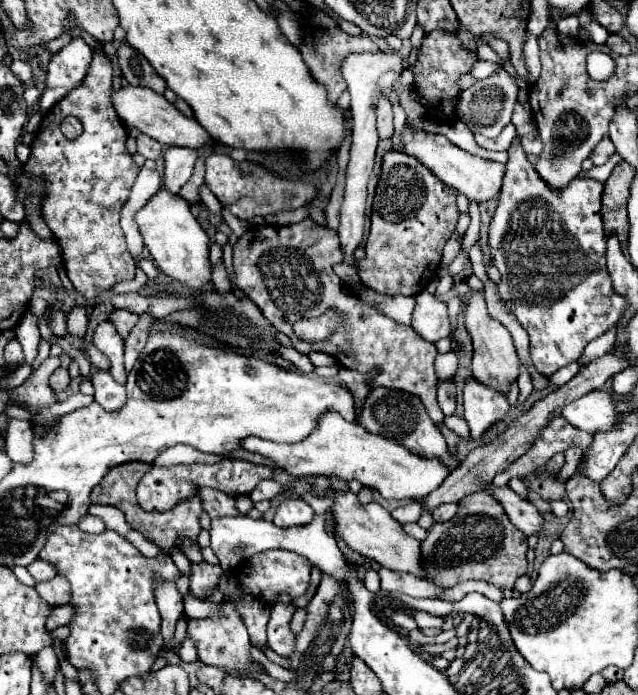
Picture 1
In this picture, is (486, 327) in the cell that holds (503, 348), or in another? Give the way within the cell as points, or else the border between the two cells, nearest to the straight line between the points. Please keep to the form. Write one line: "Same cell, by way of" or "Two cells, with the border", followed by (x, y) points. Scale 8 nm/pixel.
Same cell, by way of (491, 341)

